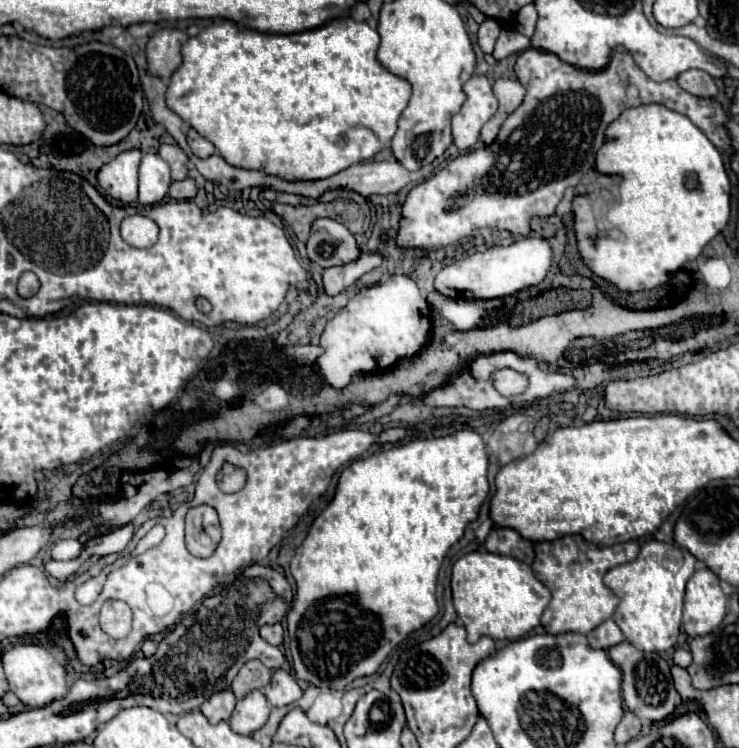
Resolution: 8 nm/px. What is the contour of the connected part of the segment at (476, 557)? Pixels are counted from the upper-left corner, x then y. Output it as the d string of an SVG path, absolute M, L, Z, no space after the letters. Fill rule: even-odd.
M473 551L453 565L453 603L467 629L467 641L475 643L487 635L491 639L519 639L539 625L541 613L551 601L551 591L535 579L531 565L497 553Z

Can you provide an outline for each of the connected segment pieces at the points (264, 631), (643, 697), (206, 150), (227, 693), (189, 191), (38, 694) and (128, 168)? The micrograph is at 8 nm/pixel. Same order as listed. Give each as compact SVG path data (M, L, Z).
M281 623L261 627L261 635L263 635L263 639L265 639L267 643L271 643L271 645L281 645L281 643L283 643L283 627L281 627Z
M623 641L619 645L613 645L611 651L611 661L621 669L623 673L623 701L631 713L635 713L639 719L649 719L649 721L663 721L667 715L673 713L675 705L679 703L679 693L675 691L669 663L659 655L659 653L645 653L635 649L631 643Z
M189 129L187 137L189 137L189 147L191 147L193 155L197 155L201 159L207 159L215 153L215 145L211 141L207 141L205 137L201 137L195 129Z
M223 689L219 693L213 693L203 705L201 705L201 713L207 717L209 723L219 723L219 721L229 721L233 709L235 709L235 695L231 693L231 689Z
M183 179L183 181L173 181L171 189L169 189L169 197L171 199L193 199L197 193L195 181L193 179Z
M15 645L9 651L1 653L3 671L9 683L9 691L13 691L21 703L29 707L49 705L51 701L63 699L67 695L67 681L65 681L65 665L69 663L67 657L59 651L57 645L41 647L41 645Z
M131 149L125 153L119 153L113 161L105 163L99 173L99 185L101 189L121 201L123 205L131 205L137 201L137 169L141 163L141 151Z

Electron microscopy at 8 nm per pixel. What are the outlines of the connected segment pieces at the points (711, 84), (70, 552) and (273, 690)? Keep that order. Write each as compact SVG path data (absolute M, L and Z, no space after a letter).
M683 71L679 77L677 77L677 83L689 91L691 95L697 95L697 97L715 97L717 95L717 87L715 87L715 81L709 73L705 71Z
M65 539L65 541L59 541L53 545L51 555L57 561L67 561L67 559L75 559L81 553L81 549L83 549L83 545L77 539Z
M283 669L273 671L271 681L263 687L263 693L269 699L269 703L275 707L295 703L303 695L301 687L297 685L297 679L289 671L283 671Z

